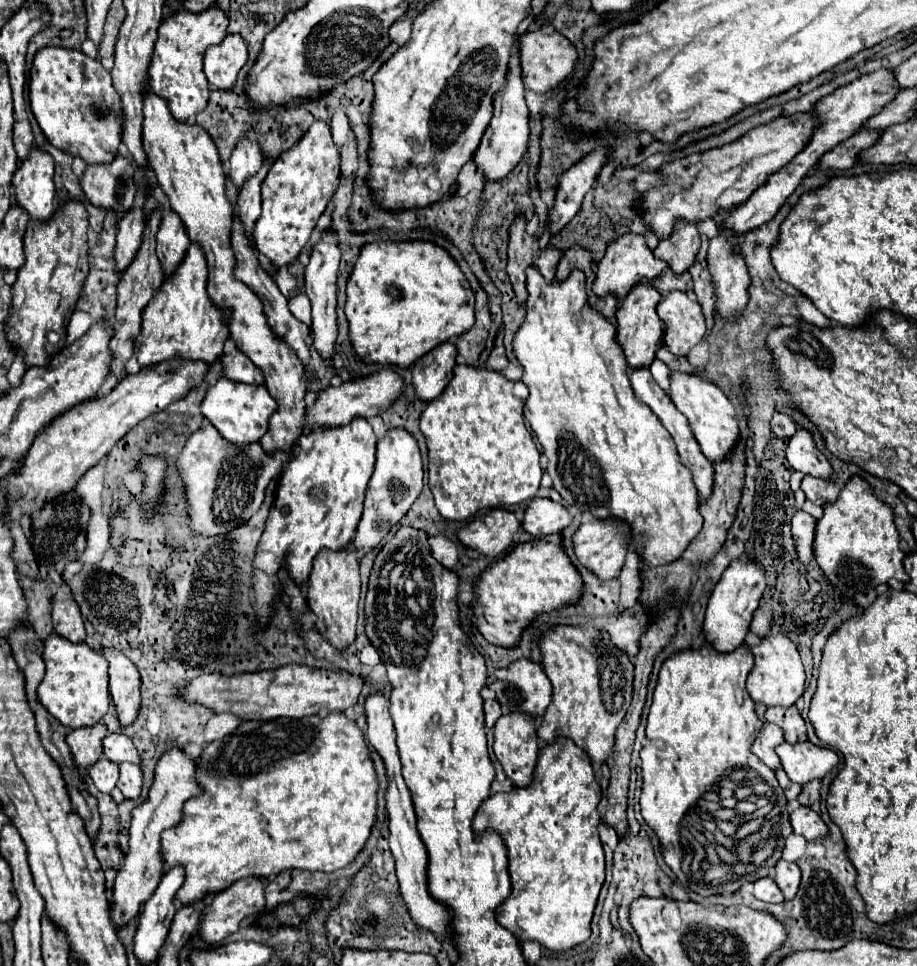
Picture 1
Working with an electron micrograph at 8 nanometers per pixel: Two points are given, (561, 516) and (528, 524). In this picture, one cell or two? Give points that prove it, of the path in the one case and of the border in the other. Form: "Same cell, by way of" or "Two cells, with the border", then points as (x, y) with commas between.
Same cell, by way of (544, 520)

